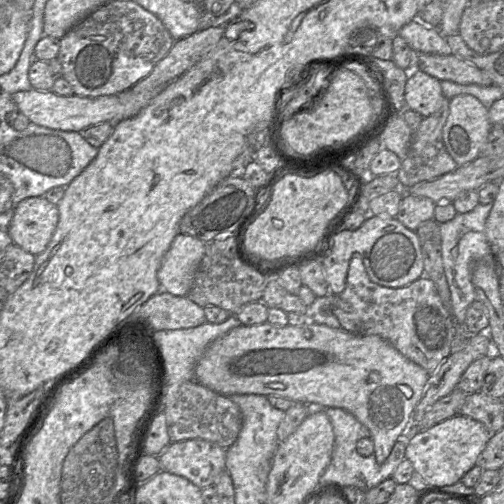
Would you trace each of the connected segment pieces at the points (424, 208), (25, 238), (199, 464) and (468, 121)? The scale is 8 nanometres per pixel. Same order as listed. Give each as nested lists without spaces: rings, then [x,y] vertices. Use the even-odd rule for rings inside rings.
[[[405,193],[395,218],[409,230],[415,231],[422,222],[433,219],[435,206],[427,197]]]
[[[44,196],[28,197],[17,205],[8,234],[14,244],[36,256],[46,249],[58,220],[57,205]]]
[[[203,439],[171,442],[158,459],[161,471],[184,477],[200,489],[212,486],[219,474],[226,470],[226,449]]]
[[[460,94],[449,100],[449,115],[442,129],[442,140],[447,152],[458,166],[480,156],[491,127],[488,109],[475,96]]]

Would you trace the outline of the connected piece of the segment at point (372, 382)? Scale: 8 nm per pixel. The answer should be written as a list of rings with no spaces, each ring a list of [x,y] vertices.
[[[309,320],[303,325],[277,327],[268,321],[252,326],[238,326],[214,340],[195,367],[195,380],[224,395],[256,394],[279,396],[296,403],[320,404],[351,413],[370,432],[378,464],[386,461],[400,434],[423,396],[429,374],[377,335],[359,336],[342,328],[331,328]]]

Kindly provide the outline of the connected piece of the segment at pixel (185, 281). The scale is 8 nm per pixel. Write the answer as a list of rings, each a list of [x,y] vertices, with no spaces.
[[[181,233],[175,236],[157,272],[165,292],[187,296],[205,250],[206,244],[192,236]]]

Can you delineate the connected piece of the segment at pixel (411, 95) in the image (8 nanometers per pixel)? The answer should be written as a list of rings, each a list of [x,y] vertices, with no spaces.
[[[415,69],[409,73],[404,97],[407,109],[428,117],[440,109],[444,95],[440,80]]]

